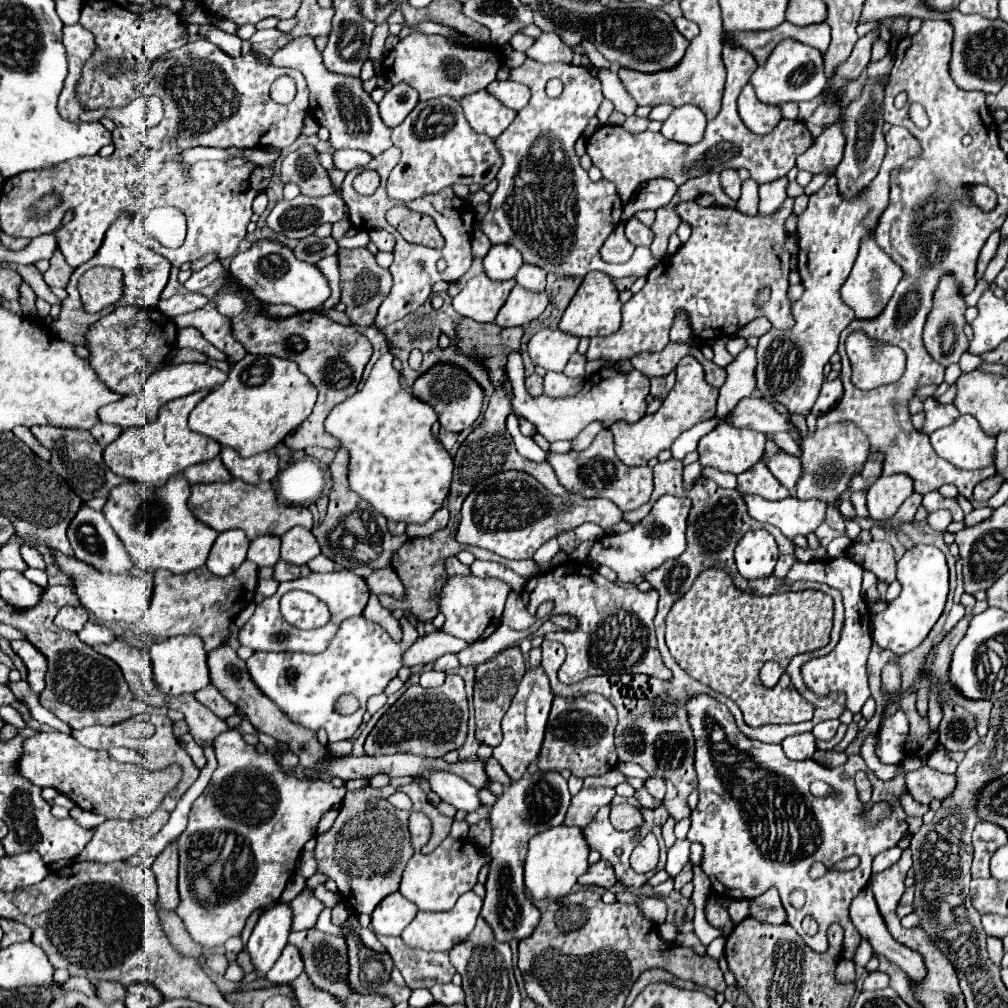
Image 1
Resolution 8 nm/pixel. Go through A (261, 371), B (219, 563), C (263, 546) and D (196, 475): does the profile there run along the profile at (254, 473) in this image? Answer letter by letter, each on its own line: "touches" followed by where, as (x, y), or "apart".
A: touches (243, 455)
B: apart
C: apart
D: touches (225, 467)

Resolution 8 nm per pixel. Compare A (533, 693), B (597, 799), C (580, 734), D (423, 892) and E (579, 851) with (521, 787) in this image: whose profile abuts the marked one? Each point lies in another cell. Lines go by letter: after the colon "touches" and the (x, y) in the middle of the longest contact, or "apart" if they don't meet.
A: touches (520, 778)
B: touches (567, 809)
C: touches (549, 771)
D: touches (489, 855)
E: touches (527, 851)

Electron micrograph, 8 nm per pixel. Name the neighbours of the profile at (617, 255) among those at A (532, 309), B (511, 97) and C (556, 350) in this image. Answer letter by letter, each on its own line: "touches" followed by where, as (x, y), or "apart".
A: apart
B: apart
C: apart

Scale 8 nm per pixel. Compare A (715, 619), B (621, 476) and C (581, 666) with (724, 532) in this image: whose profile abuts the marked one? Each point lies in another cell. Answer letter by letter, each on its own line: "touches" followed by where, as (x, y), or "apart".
A: touches (687, 591)
B: touches (649, 497)
C: touches (654, 618)

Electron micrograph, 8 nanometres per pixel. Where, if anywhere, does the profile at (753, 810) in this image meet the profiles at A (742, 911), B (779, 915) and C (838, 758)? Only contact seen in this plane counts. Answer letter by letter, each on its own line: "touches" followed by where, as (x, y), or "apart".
A: touches (740, 898)
B: touches (780, 899)
C: touches (829, 766)

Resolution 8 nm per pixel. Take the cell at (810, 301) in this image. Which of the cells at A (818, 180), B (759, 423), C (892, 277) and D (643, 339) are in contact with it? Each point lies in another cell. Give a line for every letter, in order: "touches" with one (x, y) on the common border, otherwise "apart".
A: touches (822, 186)
B: touches (766, 400)
C: touches (848, 276)
D: touches (792, 317)

